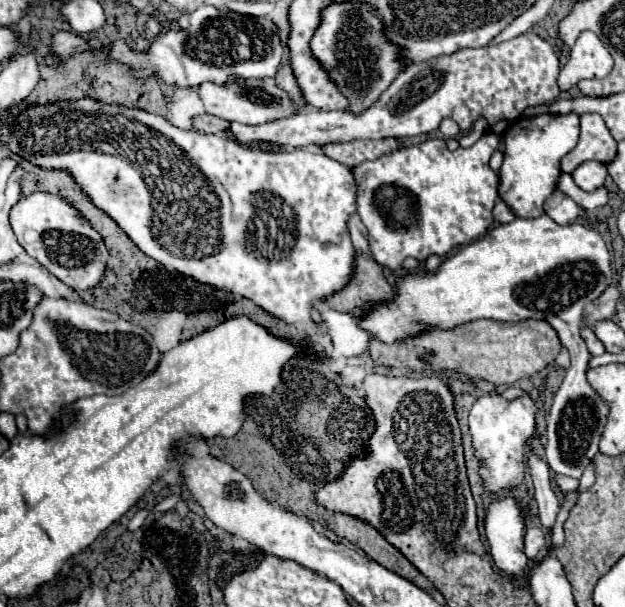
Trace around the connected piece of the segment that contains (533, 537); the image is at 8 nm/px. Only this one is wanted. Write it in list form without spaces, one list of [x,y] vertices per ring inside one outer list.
[[[528,529],[526,531],[526,547],[528,559],[536,559],[546,551],[546,533],[544,529]]]

